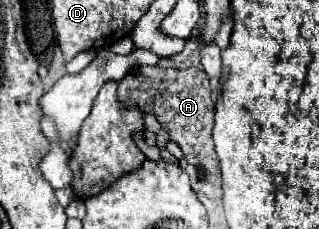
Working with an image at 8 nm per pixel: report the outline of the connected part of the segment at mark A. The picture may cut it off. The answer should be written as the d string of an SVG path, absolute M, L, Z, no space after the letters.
M139 66L133 72L129 72L121 82L119 82L119 90L117 96L123 104L131 106L139 106L143 112L153 112L159 120L159 124L163 126L163 130L169 134L169 138L173 142L179 144L179 148L185 154L185 160L197 168L205 168L205 170L215 170L217 164L217 154L213 148L213 138L211 138L211 130L213 130L213 104L211 104L211 96L209 96L209 78L203 70L199 68L187 68L187 70L175 70L175 68L161 68L161 66Z

